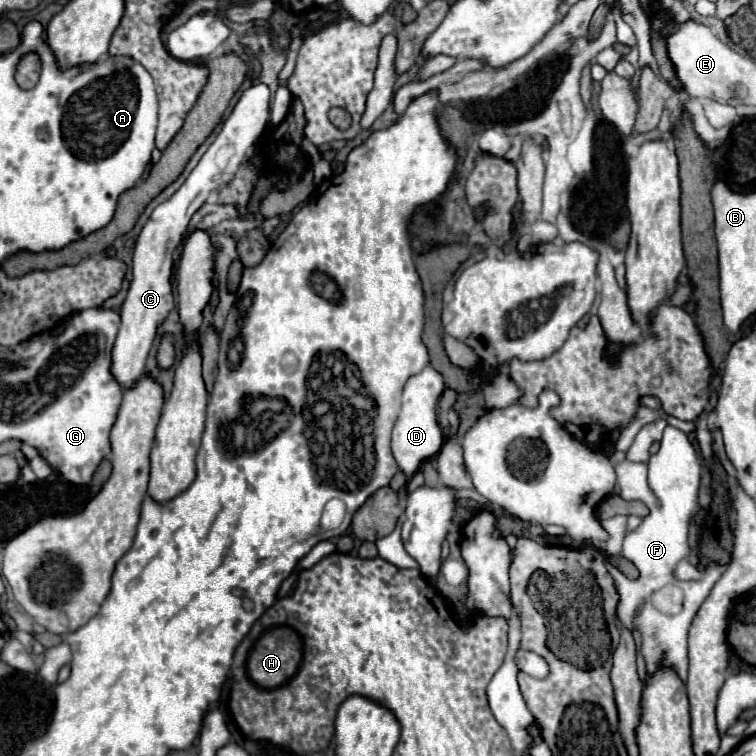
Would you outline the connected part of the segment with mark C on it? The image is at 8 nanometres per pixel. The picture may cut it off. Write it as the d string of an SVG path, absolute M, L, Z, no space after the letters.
M257 84L241 94L231 116L223 122L215 142L207 148L207 152L193 168L185 184L171 198L159 204L153 210L147 224L143 226L135 244L131 288L121 306L121 328L117 332L117 340L111 350L111 374L121 388L131 388L143 376L157 326L175 308L169 276L171 276L175 248L179 246L191 216L207 202L207 198L215 190L219 190L221 184L229 184L233 180L241 160L247 156L247 152L253 148L257 138L269 124L269 96L271 94L265 84Z

